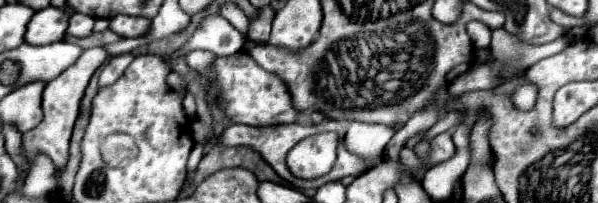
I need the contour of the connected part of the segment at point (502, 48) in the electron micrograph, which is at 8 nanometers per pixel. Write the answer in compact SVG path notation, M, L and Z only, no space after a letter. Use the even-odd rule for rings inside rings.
M502 28L492 30L492 54L494 54L494 58L510 62L512 66L518 66L520 70L528 70L538 60L562 52L568 44L570 44L570 40L566 36L560 36L558 40L554 40L550 44L526 46L520 40L516 40L516 36L508 36Z

